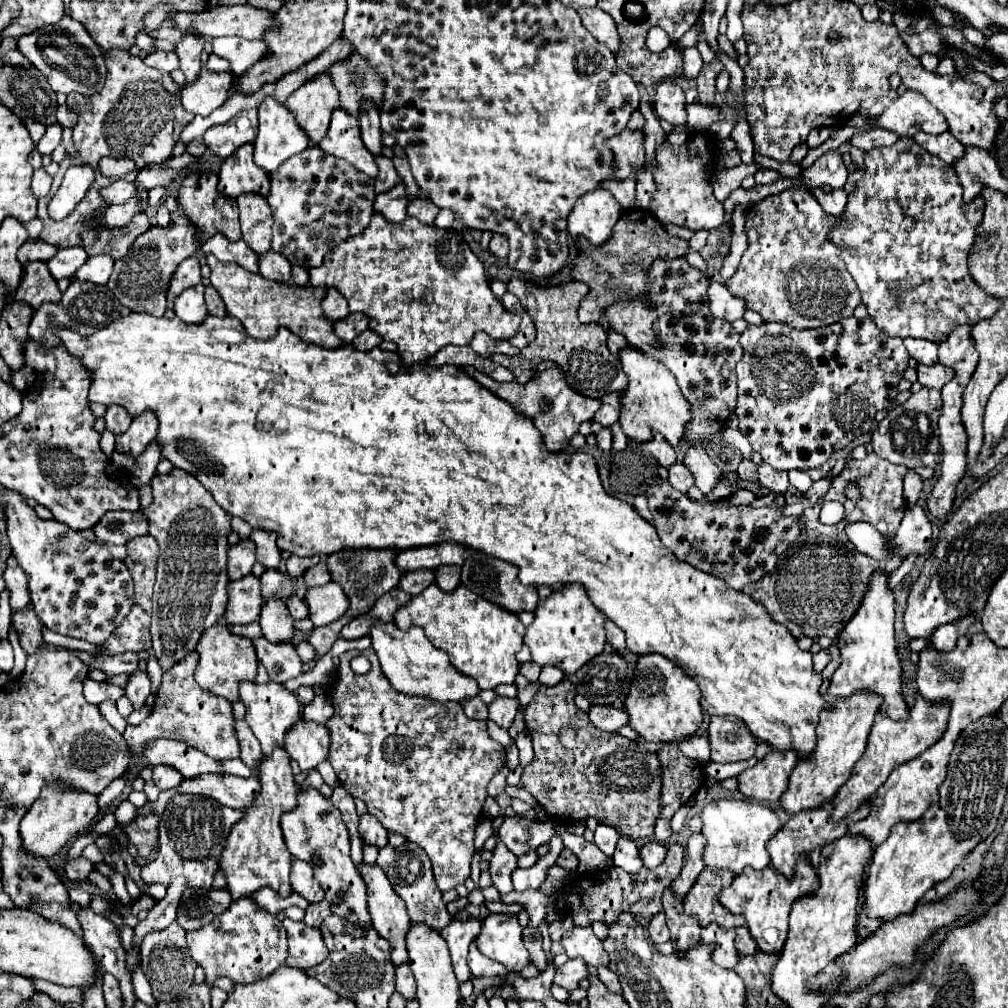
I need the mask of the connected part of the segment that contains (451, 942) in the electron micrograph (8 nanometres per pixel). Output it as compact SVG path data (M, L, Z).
M452 920L450 926L440 930L440 936L446 940L446 944L450 948L452 966L454 966L454 974L456 974L458 982L466 982L472 976L470 968L466 964L466 956L468 956L468 946L478 932L480 932L478 920L468 920L468 922Z

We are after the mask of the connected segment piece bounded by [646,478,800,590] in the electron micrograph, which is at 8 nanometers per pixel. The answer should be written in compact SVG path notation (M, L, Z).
M658 480L654 486L646 490L650 512L654 514L654 528L666 548L670 548L680 560L688 562L690 566L714 574L722 578L728 586L734 590L742 590L746 584L752 584L772 572L776 568L778 556L786 552L788 546L792 546L800 534L800 526L796 518L786 518L780 508L762 508L752 510L750 506L738 506L738 508L718 508L710 500L708 502L692 502L688 494L678 492L670 482Z

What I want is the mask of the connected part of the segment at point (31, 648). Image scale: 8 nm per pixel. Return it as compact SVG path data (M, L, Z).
M32 608L28 610L18 610L12 614L12 620L14 620L14 626L20 634L20 646L28 652L28 654L34 654L34 652L40 652L44 640L40 636L40 628L42 628L42 622L38 620L38 616L34 614Z

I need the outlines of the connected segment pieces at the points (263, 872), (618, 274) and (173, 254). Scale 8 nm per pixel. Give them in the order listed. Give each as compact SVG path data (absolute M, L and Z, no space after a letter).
M276 748L272 756L266 756L262 760L262 764L258 766L258 780L262 784L262 792L256 796L254 804L244 812L244 818L232 828L226 840L226 848L222 850L218 860L218 870L226 876L226 890L230 892L232 900L250 896L264 886L270 886L280 896L288 896L292 892L290 888L292 856L284 844L280 816L296 806L298 786L294 782L290 758L284 748Z
M626 210L622 212L620 220L614 226L614 236L602 244L600 248L594 248L588 244L588 240L580 240L580 254L576 258L572 276L574 280L580 280L590 286L590 294L580 306L580 322L582 324L598 324L606 308L610 308L618 300L646 300L648 296L648 268L658 258L686 258L688 242L682 238L674 238L666 234L664 226L654 220L654 216L646 214L646 210Z
M176 216L164 230L148 230L146 234L138 236L130 246L130 252L114 264L108 288L132 312L148 312L158 318L164 316L166 288L170 286L174 268L178 268L182 260L190 258L196 252L198 246L194 238L196 238L196 228L186 216Z

